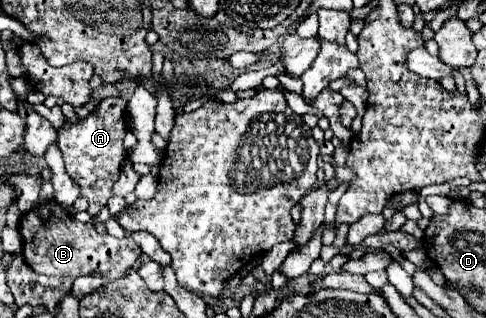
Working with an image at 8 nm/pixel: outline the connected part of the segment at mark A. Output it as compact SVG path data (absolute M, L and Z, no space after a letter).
M108 97L100 103L92 115L82 119L76 125L66 123L60 129L60 151L66 157L66 171L68 175L80 185L82 197L88 199L90 215L98 215L100 209L106 205L108 197L112 195L112 185L118 181L120 165L126 157L122 147L122 139L126 135L126 103L120 97Z

